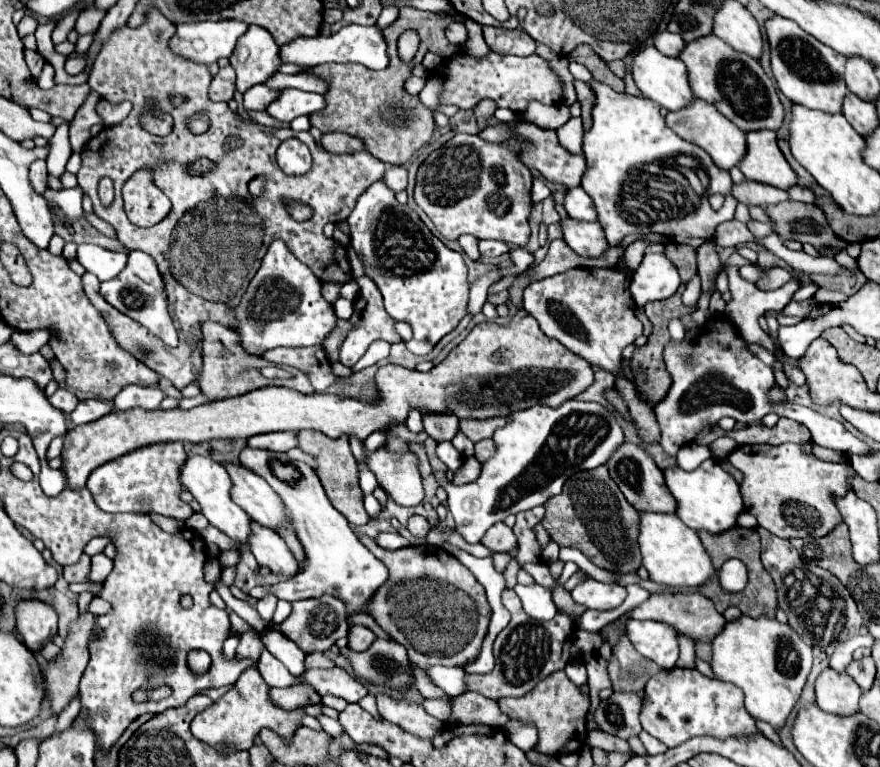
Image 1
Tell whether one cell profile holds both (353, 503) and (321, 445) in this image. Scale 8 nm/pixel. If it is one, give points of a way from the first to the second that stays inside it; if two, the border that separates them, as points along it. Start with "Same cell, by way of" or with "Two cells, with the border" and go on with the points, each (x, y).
Same cell, by way of (342, 473)

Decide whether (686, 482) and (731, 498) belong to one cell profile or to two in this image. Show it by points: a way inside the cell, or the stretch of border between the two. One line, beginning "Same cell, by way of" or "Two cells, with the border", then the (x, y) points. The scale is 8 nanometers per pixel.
Same cell, by way of (707, 496)

